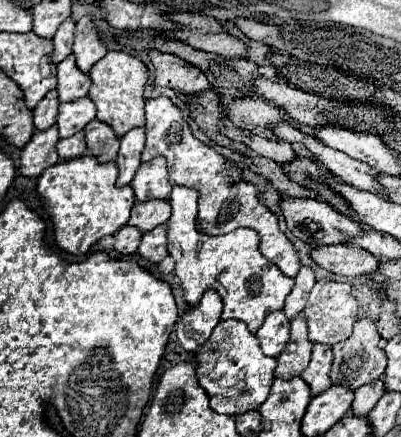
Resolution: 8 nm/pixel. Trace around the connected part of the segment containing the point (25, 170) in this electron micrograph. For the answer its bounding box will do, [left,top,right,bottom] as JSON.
[20,126,58,178]

